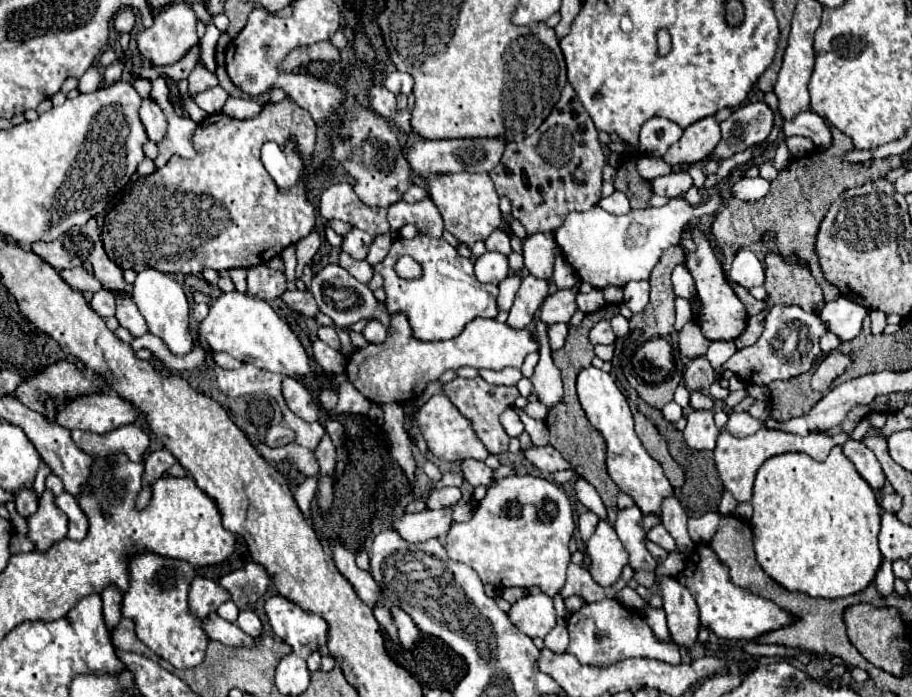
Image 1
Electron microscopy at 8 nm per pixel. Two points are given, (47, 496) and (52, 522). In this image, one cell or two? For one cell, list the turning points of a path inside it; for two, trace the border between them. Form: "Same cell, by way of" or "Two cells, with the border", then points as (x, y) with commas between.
Same cell, by way of (48, 509)

